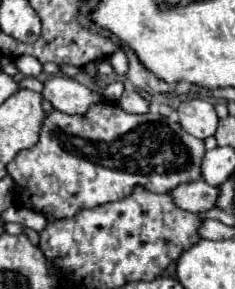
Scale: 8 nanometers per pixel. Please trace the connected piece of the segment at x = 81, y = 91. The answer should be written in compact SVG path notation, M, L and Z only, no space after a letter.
M52 76L50 80L46 80L42 96L52 102L56 110L76 116L84 116L94 104L106 102L102 94L86 88L84 84L68 76Z

